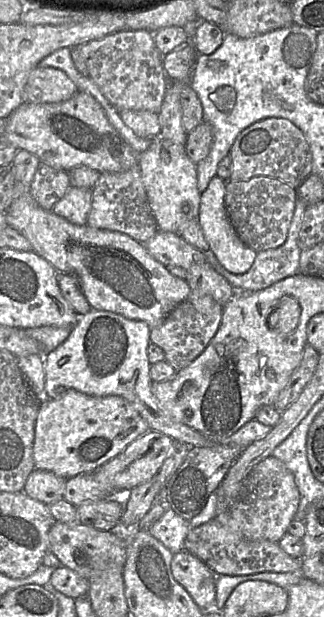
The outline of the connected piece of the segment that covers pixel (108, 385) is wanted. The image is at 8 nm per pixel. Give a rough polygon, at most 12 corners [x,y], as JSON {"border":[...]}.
{"border":[[92,309],[44,355],[45,391],[121,396],[150,431],[212,445],[151,389],[150,329]]}

